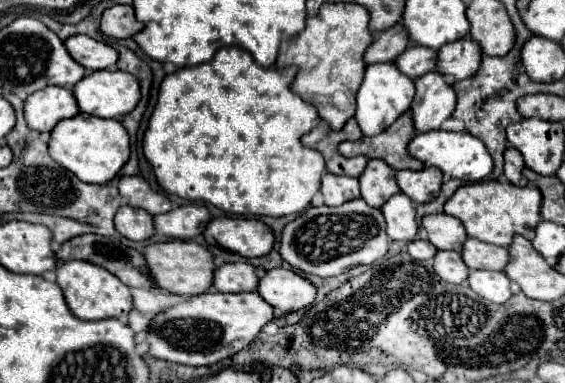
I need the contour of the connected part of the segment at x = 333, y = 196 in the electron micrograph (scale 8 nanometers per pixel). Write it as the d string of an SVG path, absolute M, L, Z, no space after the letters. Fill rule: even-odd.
M324 174L322 176L322 188L324 204L326 206L340 206L348 200L360 198L358 190L358 178L352 176L336 176L336 174Z

